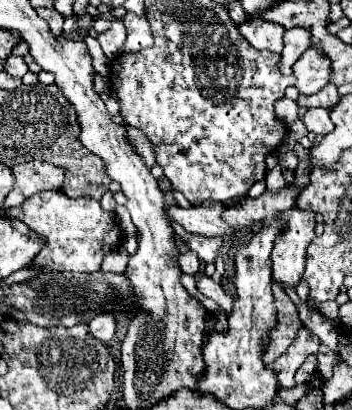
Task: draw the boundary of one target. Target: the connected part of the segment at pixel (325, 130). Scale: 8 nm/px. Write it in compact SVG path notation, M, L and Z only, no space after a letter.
M309 108L305 114L305 126L307 130L315 132L317 136L327 136L331 130L335 130L335 124L329 118L329 108Z

